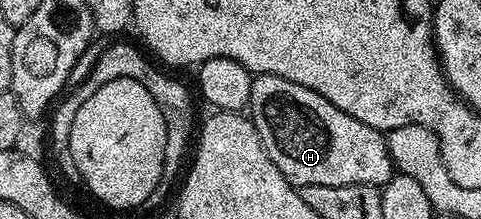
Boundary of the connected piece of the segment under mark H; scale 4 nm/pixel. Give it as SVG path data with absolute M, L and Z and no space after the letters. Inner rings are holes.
M256 75L250 85L247 110L266 153L297 188L306 185L370 185L383 188L392 180L394 164L388 152L385 132L362 125L362 121L350 117L350 113L342 113L338 105L330 105L326 97L314 89L306 89L306 85L294 85L294 81L286 81L277 75Z

